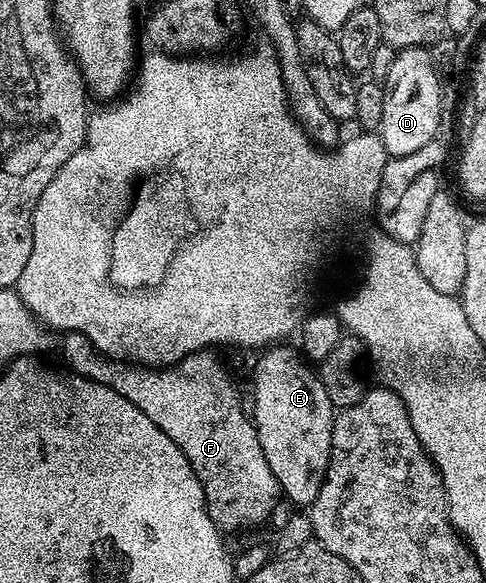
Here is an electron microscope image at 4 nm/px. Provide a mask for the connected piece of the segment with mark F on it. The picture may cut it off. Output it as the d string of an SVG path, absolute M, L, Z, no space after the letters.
M81 333L64 334L61 349L69 360L68 368L80 377L89 377L101 385L111 387L111 391L119 391L123 399L135 403L183 455L187 455L187 463L195 471L199 483L203 487L205 496L205 509L215 523L215 527L222 534L230 535L236 529L245 529L248 525L261 525L273 513L277 505L277 497L282 496L279 483L267 464L267 455L263 455L263 447L259 447L259 435L254 427L250 414L241 406L237 398L237 389L229 378L227 370L221 366L221 361L216 357L216 352L202 351L184 357L176 365L168 367L150 367L138 365L127 361L119 361L115 357L107 357L97 352L93 344Z

